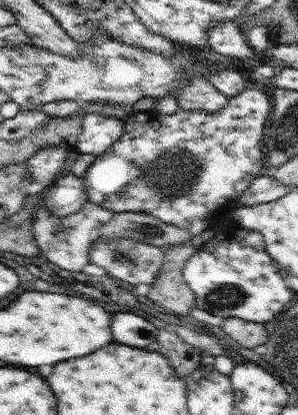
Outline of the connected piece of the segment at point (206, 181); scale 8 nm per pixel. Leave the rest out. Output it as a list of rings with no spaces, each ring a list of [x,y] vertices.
[[[251,84],[238,95],[228,98],[227,104],[218,111],[179,110],[172,115],[164,115],[160,112],[156,112],[154,108],[147,111],[135,112],[128,110],[122,119],[124,126],[122,135],[104,153],[95,156],[92,165],[82,177],[89,201],[114,212],[144,212],[153,215],[161,219],[164,223],[170,223],[187,229],[191,232],[192,236],[198,235],[212,226],[217,226],[227,220],[231,220],[231,215],[234,208],[237,207],[237,201],[242,195],[242,192],[252,183],[253,179],[265,173],[265,151],[263,150],[261,141],[263,141],[264,126],[267,124],[270,112],[270,99],[268,95],[266,95],[265,89],[255,84]]]

